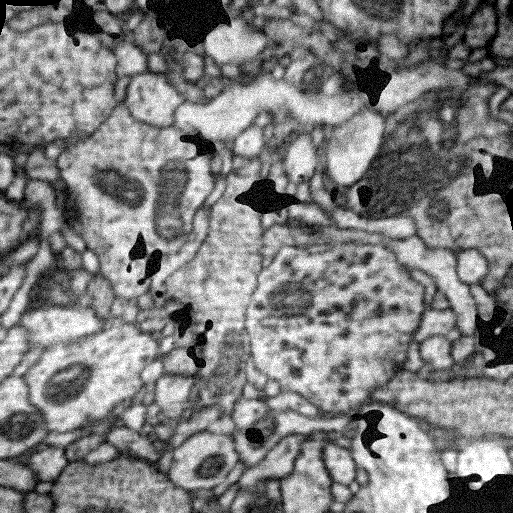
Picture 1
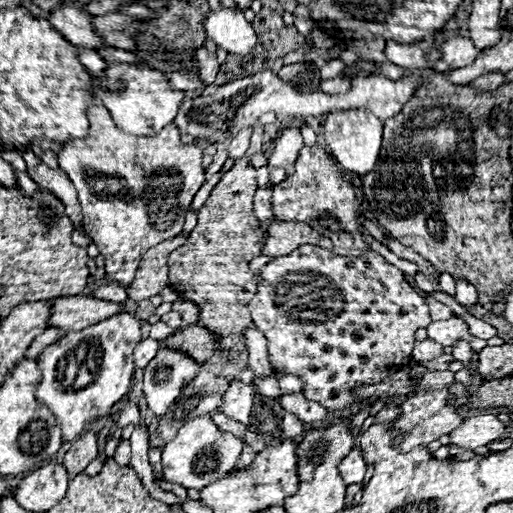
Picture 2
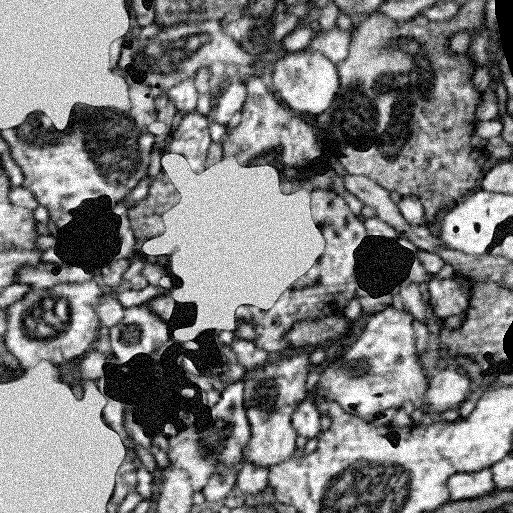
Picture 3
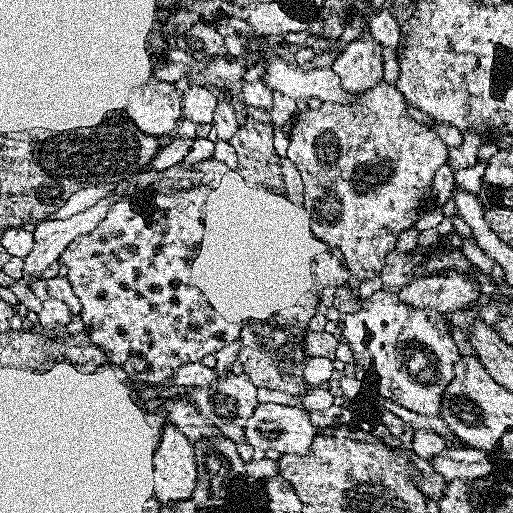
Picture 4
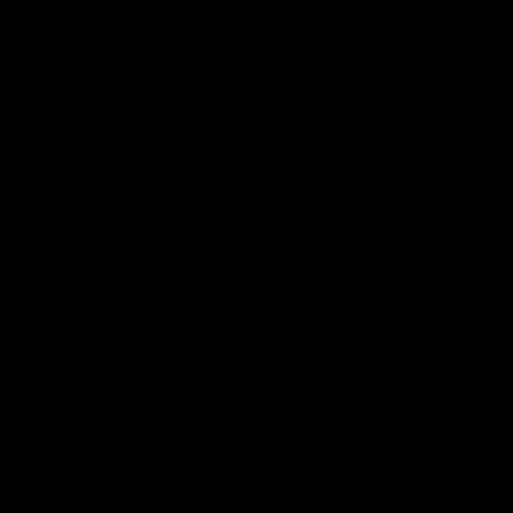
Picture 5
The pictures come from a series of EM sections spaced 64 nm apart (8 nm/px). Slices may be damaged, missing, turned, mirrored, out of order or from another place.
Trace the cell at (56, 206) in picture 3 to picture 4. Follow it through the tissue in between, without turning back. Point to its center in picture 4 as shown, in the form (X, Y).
(364, 165)

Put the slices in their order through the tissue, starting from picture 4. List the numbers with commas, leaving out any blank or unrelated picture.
4, 1, 2, 3

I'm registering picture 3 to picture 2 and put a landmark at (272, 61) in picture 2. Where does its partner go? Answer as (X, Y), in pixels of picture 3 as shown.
(218, 14)

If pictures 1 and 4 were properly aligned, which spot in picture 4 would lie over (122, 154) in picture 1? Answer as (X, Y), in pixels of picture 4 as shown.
(382, 135)

